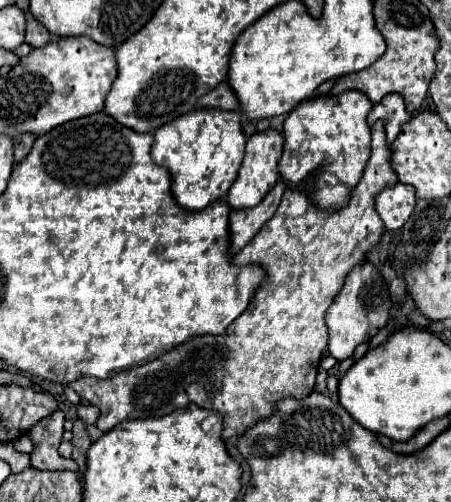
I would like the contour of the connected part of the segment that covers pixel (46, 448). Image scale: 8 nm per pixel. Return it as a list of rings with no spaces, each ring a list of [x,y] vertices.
[[[61,409],[43,417],[43,421],[35,423],[31,431],[27,431],[35,449],[31,453],[31,467],[49,469],[49,471],[77,471],[79,465],[73,459],[65,459],[57,453],[61,437],[63,437],[63,421],[65,413]]]

